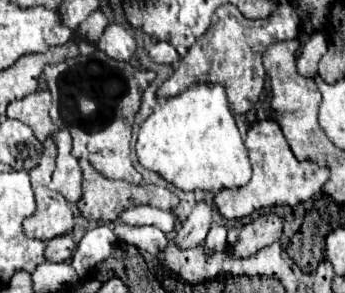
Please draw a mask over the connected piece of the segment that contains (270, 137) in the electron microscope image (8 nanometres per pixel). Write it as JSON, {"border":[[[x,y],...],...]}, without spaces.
{"border":[[[263,119],[251,125],[247,131],[245,147],[251,157],[253,165],[253,177],[247,185],[231,191],[231,189],[221,189],[215,195],[215,205],[219,213],[227,219],[239,219],[245,215],[251,215],[253,211],[261,207],[271,207],[271,205],[297,205],[301,201],[307,201],[315,193],[319,193],[329,179],[329,167],[321,167],[313,161],[299,161],[289,143],[283,137],[283,131],[275,119]]]}

